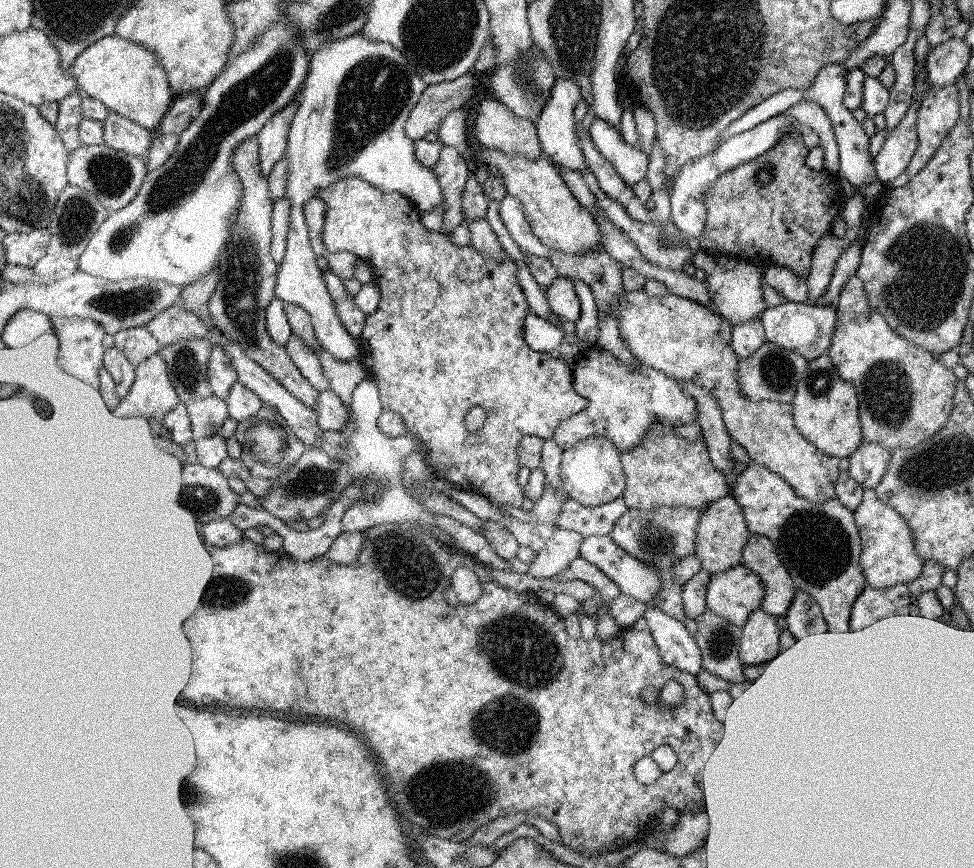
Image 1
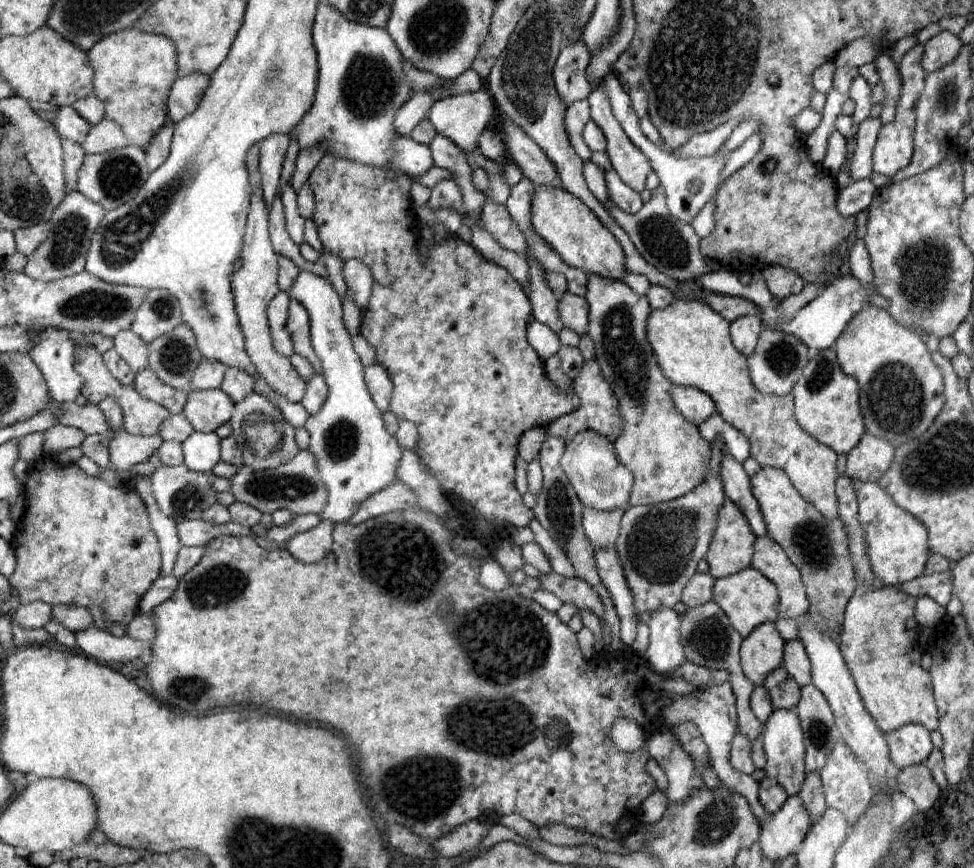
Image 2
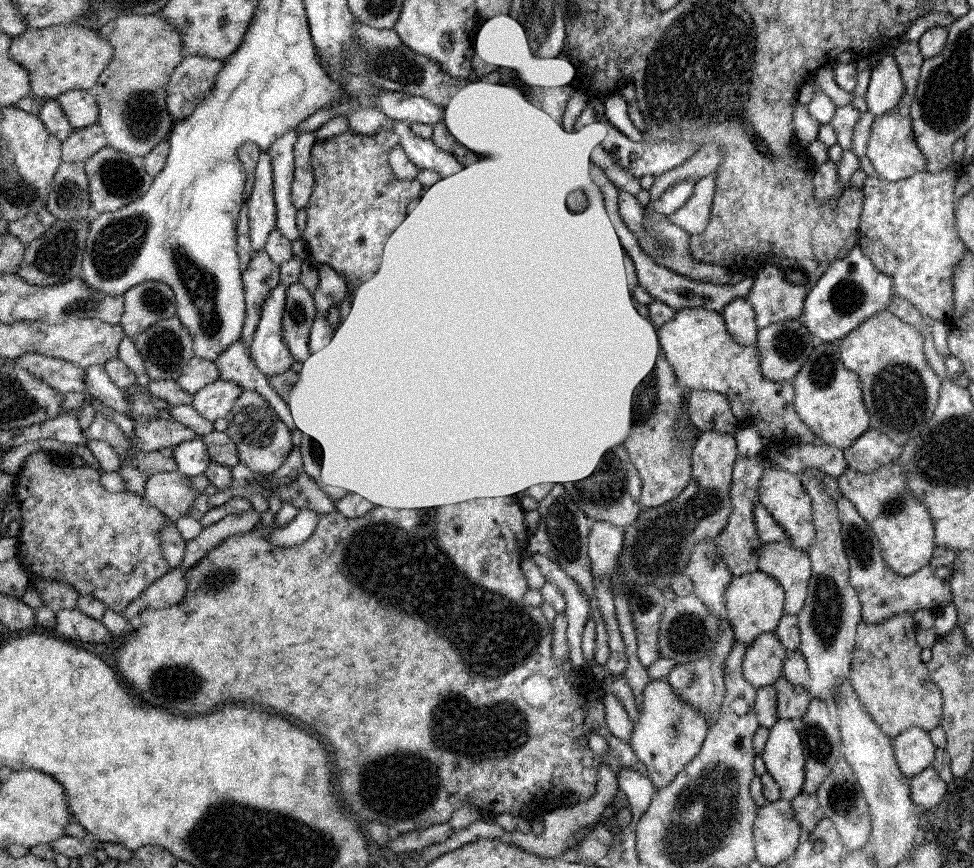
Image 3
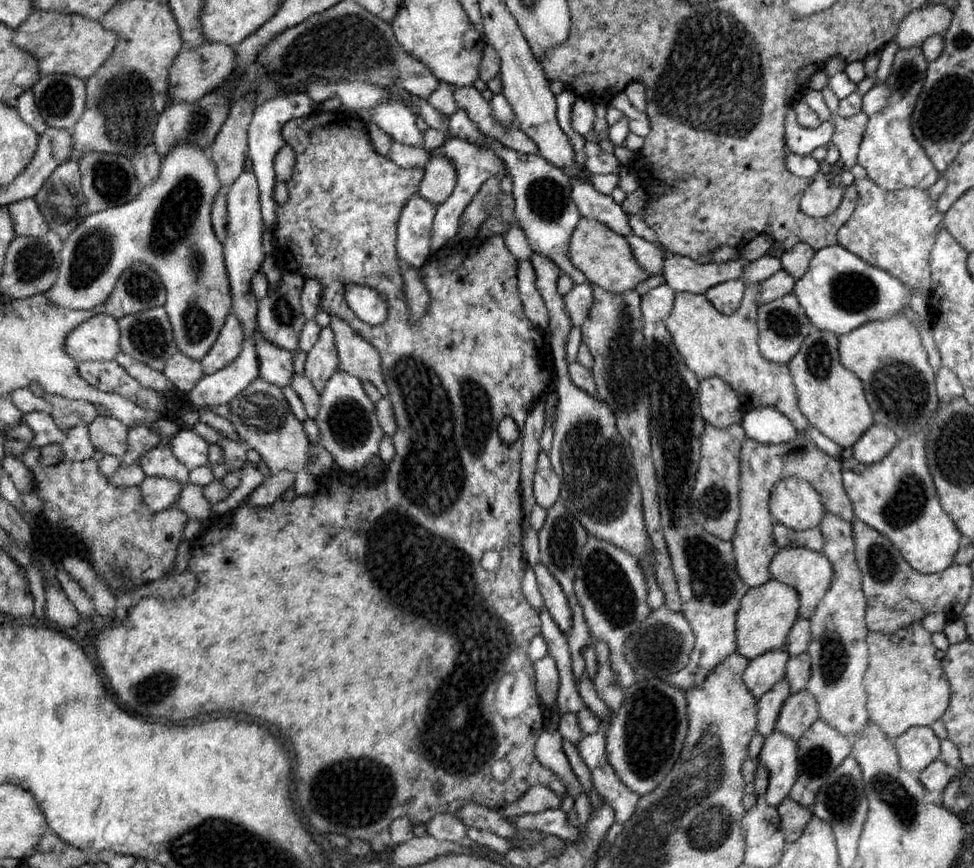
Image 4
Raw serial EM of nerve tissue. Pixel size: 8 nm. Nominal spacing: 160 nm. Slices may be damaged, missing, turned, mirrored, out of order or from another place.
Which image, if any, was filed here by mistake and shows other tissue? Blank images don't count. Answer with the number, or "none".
none

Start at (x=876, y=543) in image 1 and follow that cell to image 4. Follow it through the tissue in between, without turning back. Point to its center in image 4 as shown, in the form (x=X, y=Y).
(x=900, y=501)

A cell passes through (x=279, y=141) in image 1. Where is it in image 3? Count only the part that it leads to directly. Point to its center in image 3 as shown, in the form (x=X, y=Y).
(x=261, y=204)

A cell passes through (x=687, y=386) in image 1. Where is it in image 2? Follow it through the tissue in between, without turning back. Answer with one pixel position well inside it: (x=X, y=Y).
(x=738, y=485)

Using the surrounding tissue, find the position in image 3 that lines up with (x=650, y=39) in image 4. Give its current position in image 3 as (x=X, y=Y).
(x=640, y=26)

